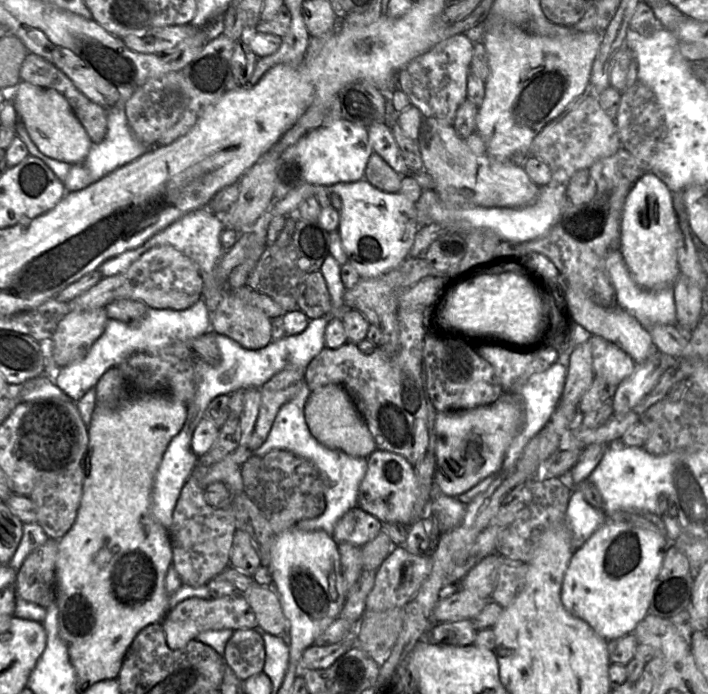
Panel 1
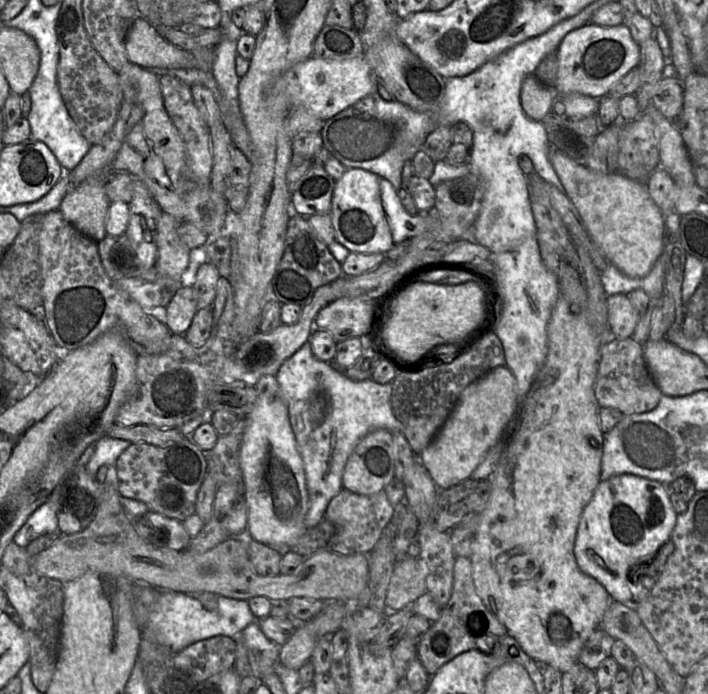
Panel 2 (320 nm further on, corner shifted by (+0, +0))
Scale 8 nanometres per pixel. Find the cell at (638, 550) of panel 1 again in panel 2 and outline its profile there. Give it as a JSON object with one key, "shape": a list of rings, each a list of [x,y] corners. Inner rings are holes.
{"shape":[[[621,474],[601,480],[592,499],[583,509],[574,545],[575,559],[581,571],[601,583],[612,600],[634,605],[633,592],[629,586],[630,571],[638,565],[648,564],[662,545],[671,539],[677,514],[671,504],[669,491],[668,485],[661,482]]]}

